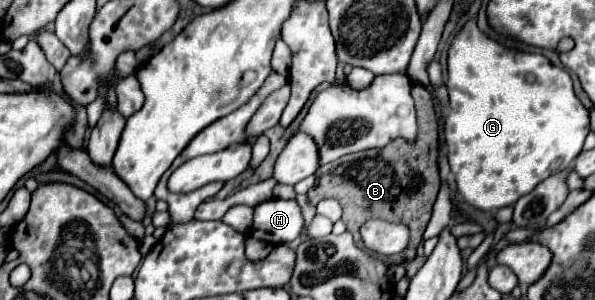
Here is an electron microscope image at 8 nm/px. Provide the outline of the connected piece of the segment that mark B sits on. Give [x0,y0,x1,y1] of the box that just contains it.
[308,84,440,264]

